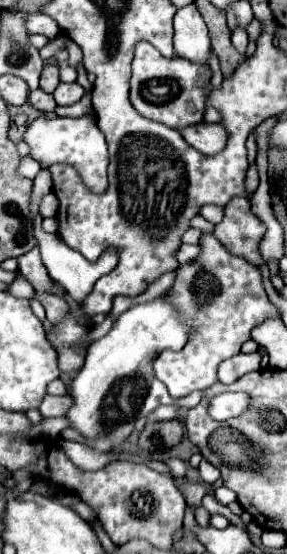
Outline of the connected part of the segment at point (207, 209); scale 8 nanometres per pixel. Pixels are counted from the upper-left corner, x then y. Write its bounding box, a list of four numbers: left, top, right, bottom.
[199,204,223,224]

